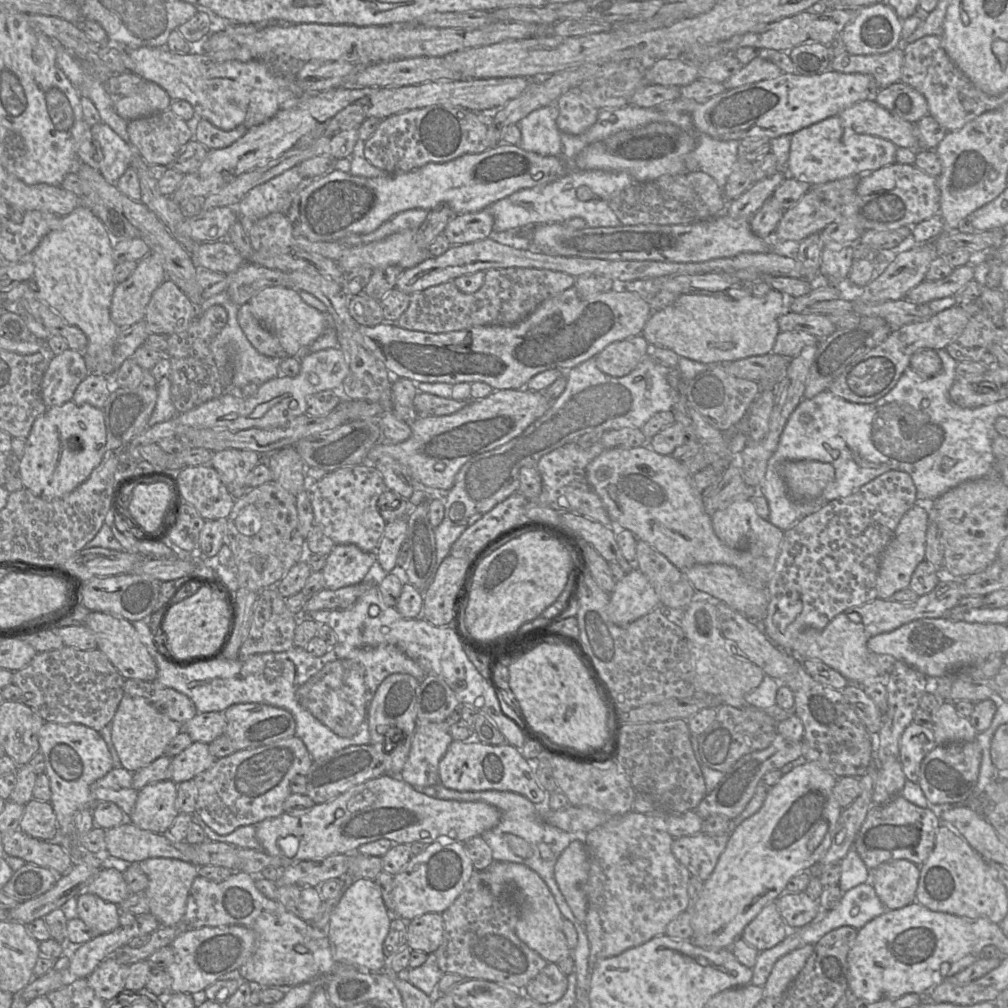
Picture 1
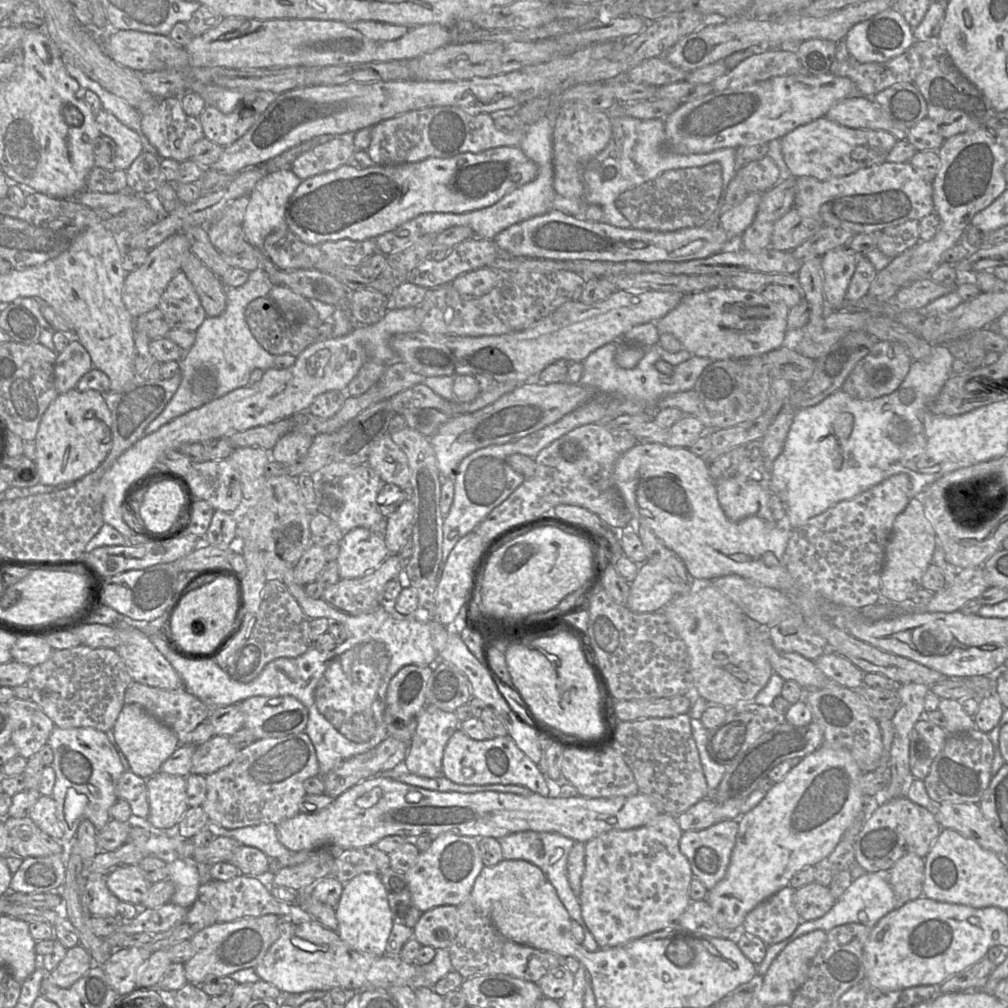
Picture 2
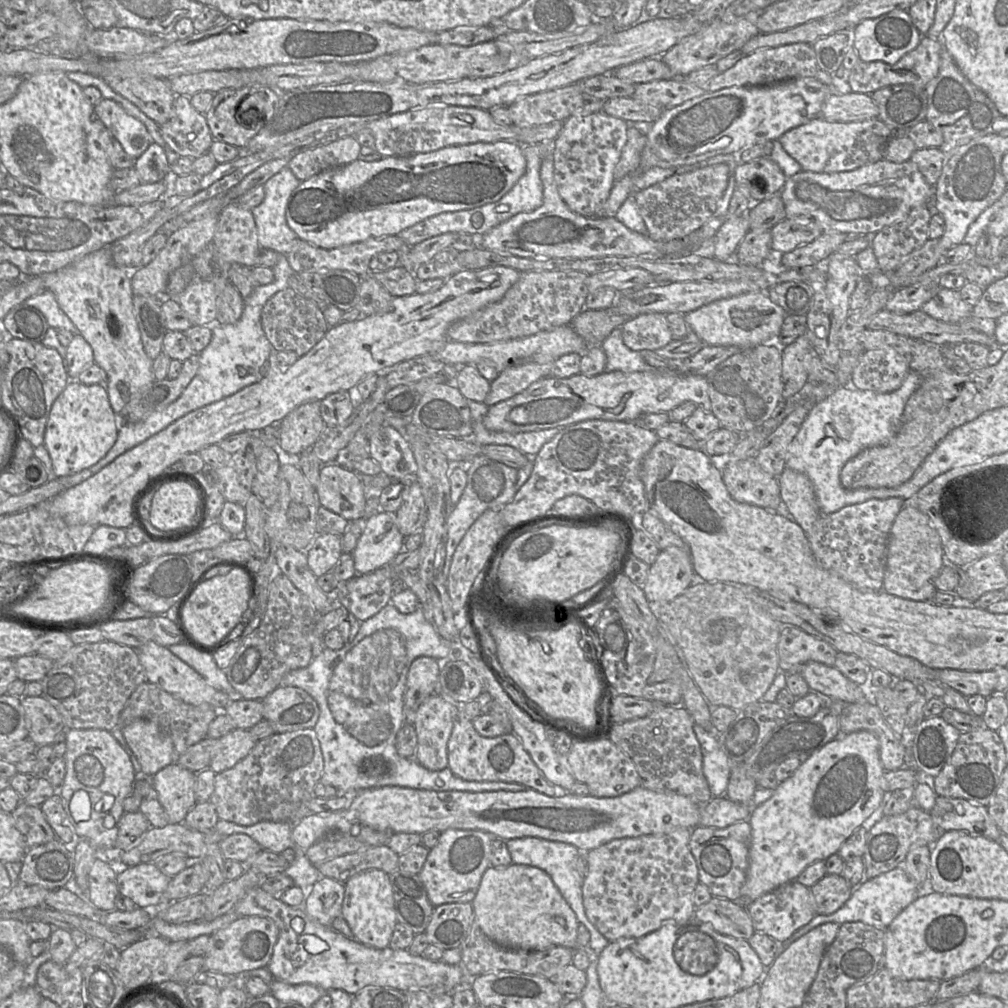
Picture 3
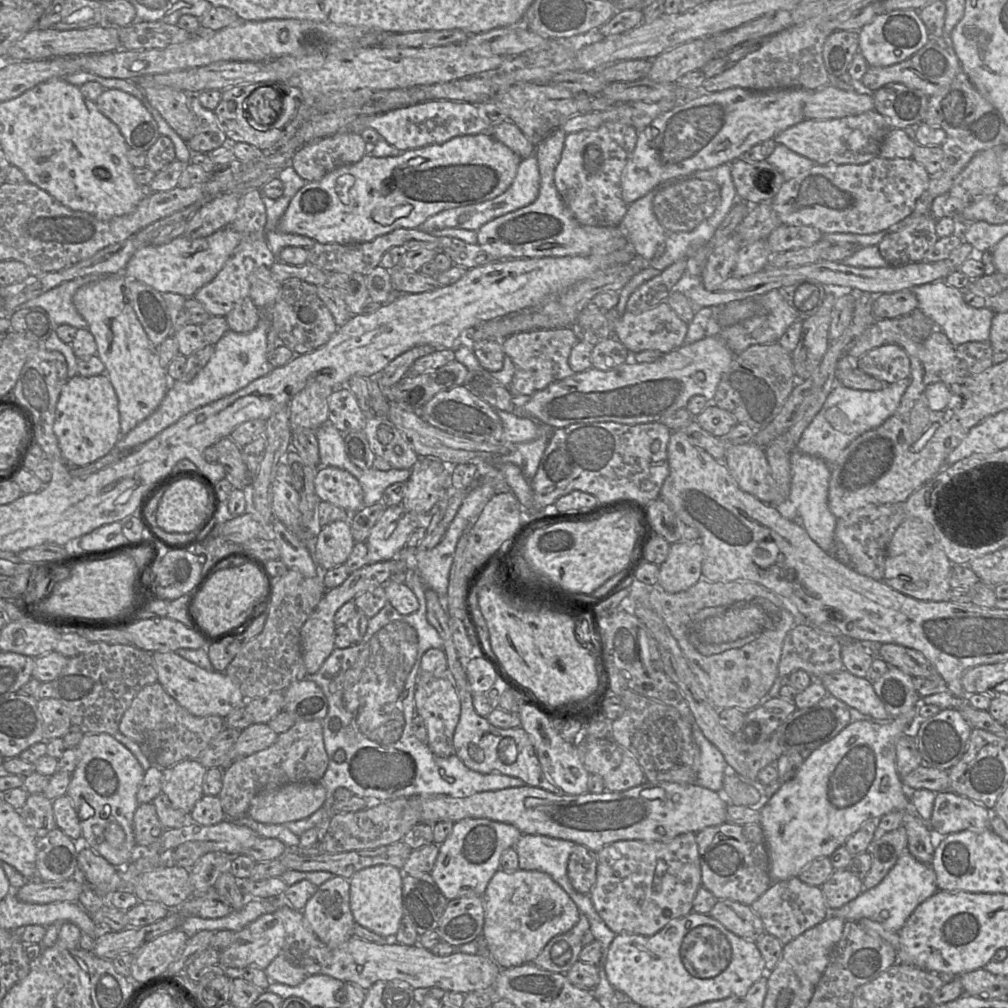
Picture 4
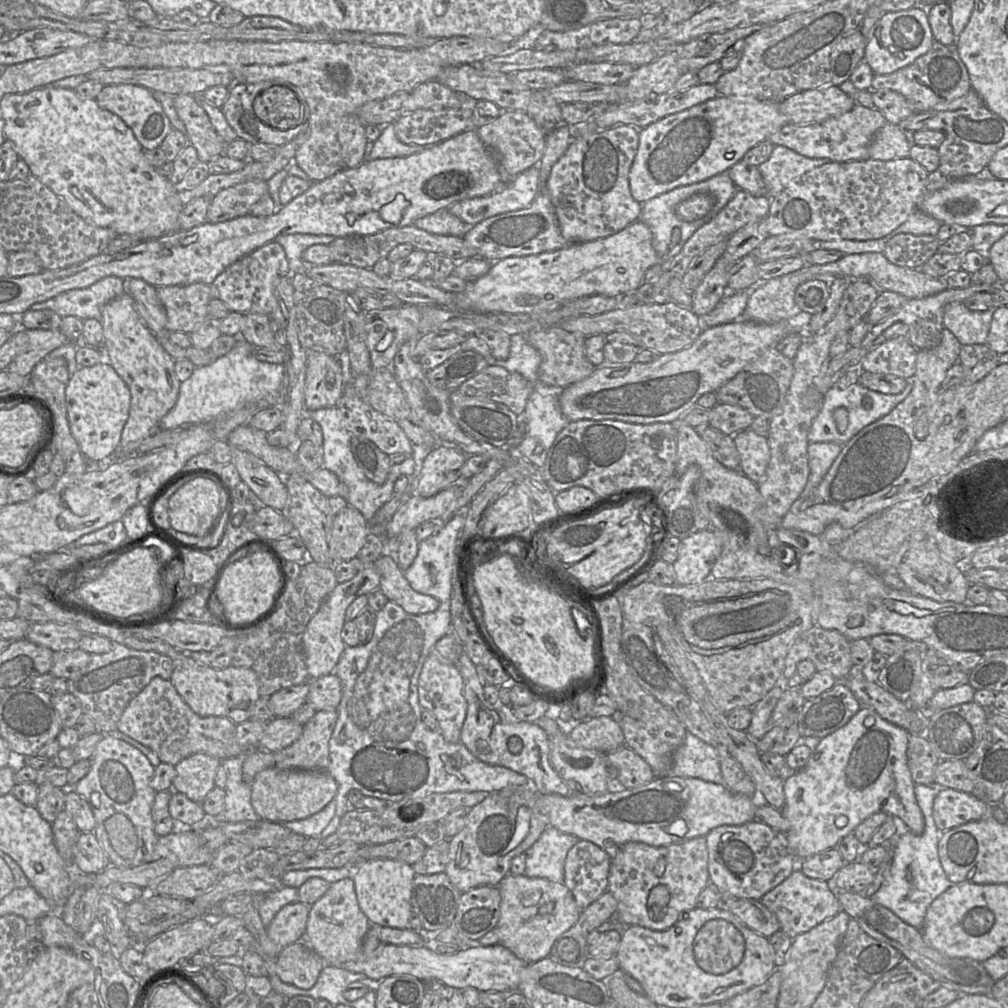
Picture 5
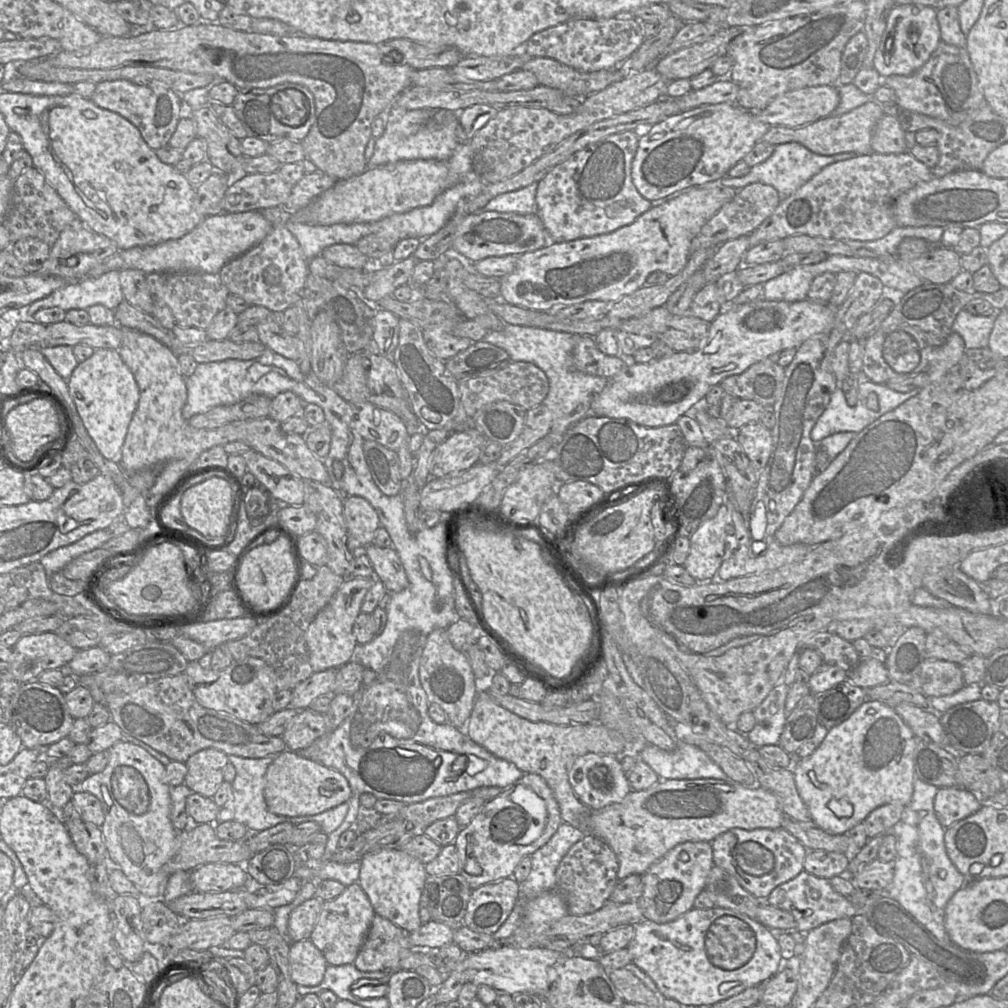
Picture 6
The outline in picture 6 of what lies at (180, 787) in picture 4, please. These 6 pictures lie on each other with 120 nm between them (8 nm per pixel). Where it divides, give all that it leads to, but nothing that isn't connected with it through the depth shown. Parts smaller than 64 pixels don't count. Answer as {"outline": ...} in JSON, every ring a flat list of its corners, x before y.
{"outline":[[214,748,194,753,185,762,187,773,183,784,192,793,212,798,223,782,223,770,228,761,228,755]]}

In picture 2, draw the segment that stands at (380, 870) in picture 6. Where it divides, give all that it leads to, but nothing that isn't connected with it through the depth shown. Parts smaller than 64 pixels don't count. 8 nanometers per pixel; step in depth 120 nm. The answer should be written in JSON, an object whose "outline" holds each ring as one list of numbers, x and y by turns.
{"outline":[[364,873,345,883,340,901,334,909,338,921,336,933,353,950,373,956,386,954,386,944,394,921,379,875]]}

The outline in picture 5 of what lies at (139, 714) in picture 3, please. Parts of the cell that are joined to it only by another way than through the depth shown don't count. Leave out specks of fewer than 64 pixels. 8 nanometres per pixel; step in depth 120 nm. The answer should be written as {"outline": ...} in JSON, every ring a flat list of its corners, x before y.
{"outline":[[153,678,133,697,118,722,117,730,154,751,162,763,177,765,196,753,204,753,219,760,245,756,259,747,242,749,236,742,236,724,226,717,200,716,182,699,168,679]]}

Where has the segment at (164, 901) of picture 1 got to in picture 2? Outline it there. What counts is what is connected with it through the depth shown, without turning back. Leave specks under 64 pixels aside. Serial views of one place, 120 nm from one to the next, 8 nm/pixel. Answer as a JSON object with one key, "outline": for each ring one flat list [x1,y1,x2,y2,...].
{"outline":[[170,858,167,861,167,879,175,887,171,902,189,909,199,896,200,875,197,866,181,858]]}

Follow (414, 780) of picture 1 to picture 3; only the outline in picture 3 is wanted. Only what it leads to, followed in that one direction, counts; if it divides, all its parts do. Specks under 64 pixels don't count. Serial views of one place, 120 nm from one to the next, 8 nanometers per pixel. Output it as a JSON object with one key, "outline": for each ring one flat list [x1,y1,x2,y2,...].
{"outline":[[434,693,420,704,412,719,406,720,412,722,417,734,413,759,424,768,439,771,448,767,447,744,459,711,460,705]]}

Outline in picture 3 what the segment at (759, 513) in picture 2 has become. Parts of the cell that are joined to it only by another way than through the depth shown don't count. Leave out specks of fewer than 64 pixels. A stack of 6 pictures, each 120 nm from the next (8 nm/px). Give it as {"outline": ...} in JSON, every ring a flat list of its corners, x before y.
{"outline":[[755,458,730,459,723,471,723,481,737,502,776,511,782,502,777,477,763,471]]}

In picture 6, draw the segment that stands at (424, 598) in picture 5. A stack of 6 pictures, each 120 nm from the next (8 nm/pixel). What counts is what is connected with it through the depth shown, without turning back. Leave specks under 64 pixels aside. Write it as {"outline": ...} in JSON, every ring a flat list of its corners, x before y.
{"outline":[[368,545,363,552,368,556,374,577,381,581,388,593,397,593,409,585,404,567,394,548,380,548]]}

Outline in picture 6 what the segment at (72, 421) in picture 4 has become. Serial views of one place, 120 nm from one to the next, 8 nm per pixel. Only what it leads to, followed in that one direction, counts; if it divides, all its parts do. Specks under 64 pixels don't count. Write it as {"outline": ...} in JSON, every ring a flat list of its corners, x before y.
{"outline":[[95,350,90,358,77,365,67,384,77,412,99,452,108,460,118,460,140,398,137,382,119,352]]}

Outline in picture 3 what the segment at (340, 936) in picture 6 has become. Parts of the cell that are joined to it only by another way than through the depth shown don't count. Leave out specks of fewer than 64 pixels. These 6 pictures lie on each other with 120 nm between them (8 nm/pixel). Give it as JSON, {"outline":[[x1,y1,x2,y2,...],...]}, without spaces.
{"outline":[[322,876,312,888,305,905,305,913,324,926,330,926,335,918,342,917,345,885]]}

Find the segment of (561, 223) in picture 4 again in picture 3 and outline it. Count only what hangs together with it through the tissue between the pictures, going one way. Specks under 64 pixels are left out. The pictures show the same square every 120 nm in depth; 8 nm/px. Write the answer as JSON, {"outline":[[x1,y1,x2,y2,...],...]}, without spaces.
{"outline":[[552,143,549,144,549,153,542,159,540,176,543,185,543,203,532,212,522,212,492,228,481,237,481,247,502,254,534,259,588,259,605,256,636,256,652,254,657,257,681,257,686,254,686,244,683,238,669,241,654,241,648,236,630,230,615,217,588,218,573,212,561,198,554,180,554,159]]}

